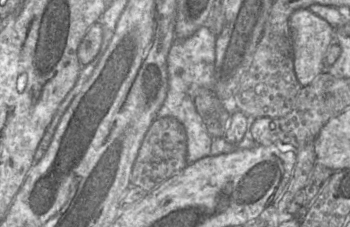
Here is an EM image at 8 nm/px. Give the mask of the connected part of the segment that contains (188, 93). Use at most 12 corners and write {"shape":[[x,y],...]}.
{"shape":[[216,35],[175,39],[157,117],[185,128],[188,164],[210,155],[199,90],[214,92]]}

